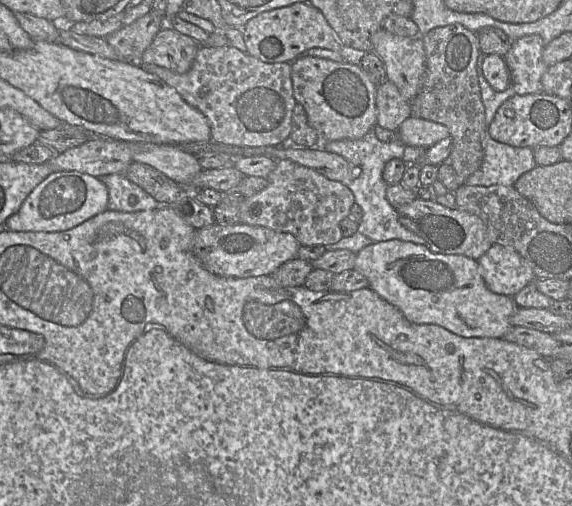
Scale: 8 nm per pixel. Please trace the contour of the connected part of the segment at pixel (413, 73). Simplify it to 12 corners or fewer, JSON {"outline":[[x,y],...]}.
{"outline":[[380,28],[370,52],[408,101],[425,71],[421,37]]}

